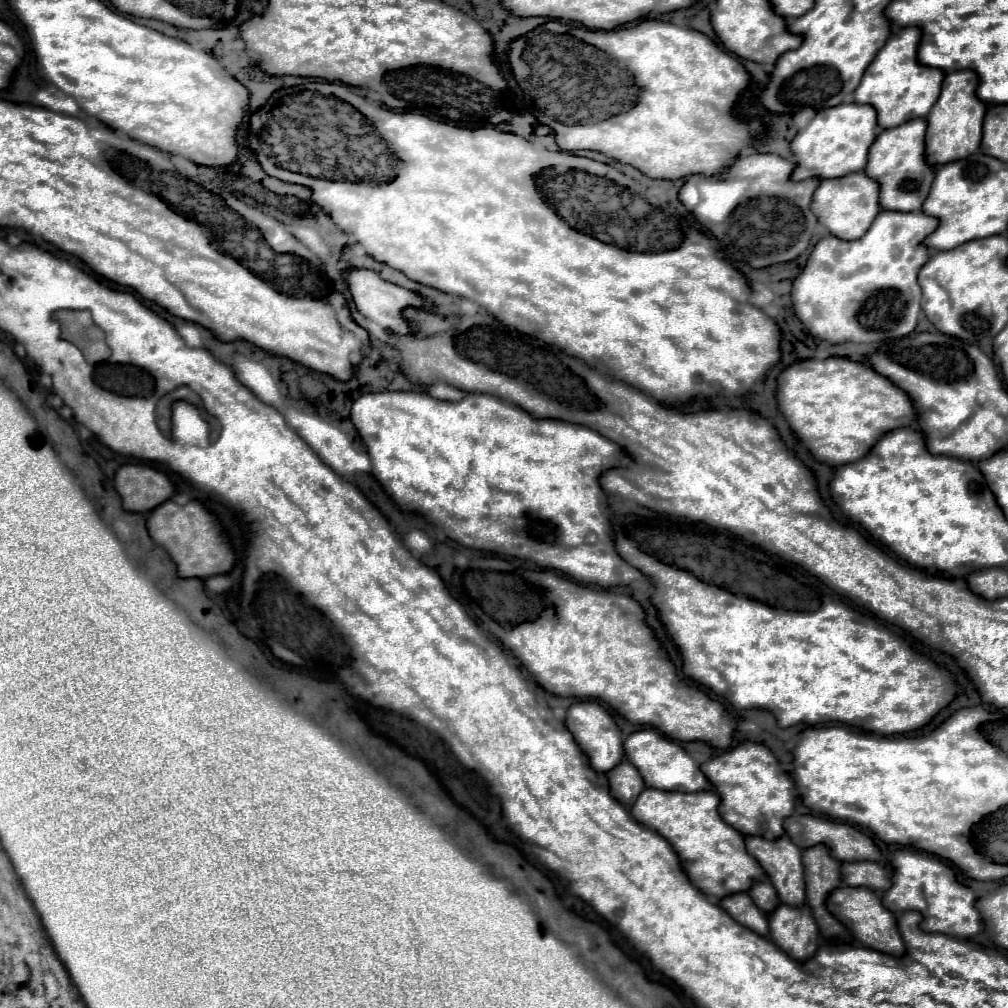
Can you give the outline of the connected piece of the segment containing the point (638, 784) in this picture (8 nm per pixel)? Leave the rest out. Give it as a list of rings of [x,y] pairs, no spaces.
[[[622,760],[622,764],[614,768],[614,772],[608,772],[608,780],[610,790],[614,792],[614,796],[618,796],[618,800],[622,800],[622,806],[626,810],[634,806],[636,798],[646,788],[638,768],[634,768],[634,764],[630,764],[628,760]]]

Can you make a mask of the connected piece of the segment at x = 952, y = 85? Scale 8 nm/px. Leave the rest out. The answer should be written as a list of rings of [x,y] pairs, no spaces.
[[[958,70],[946,74],[942,84],[942,94],[928,114],[926,158],[932,166],[944,166],[948,162],[956,162],[980,150],[982,120],[986,118],[988,104],[976,96],[978,82],[980,80],[974,70]]]

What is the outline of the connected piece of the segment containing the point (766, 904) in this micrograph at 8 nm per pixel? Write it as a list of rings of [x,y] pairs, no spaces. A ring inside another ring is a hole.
[[[772,882],[754,884],[754,888],[750,888],[748,894],[752,896],[754,904],[756,904],[764,914],[770,914],[770,912],[774,912],[774,910],[780,906],[780,898],[778,898],[778,892],[776,892],[776,888],[772,886]]]

